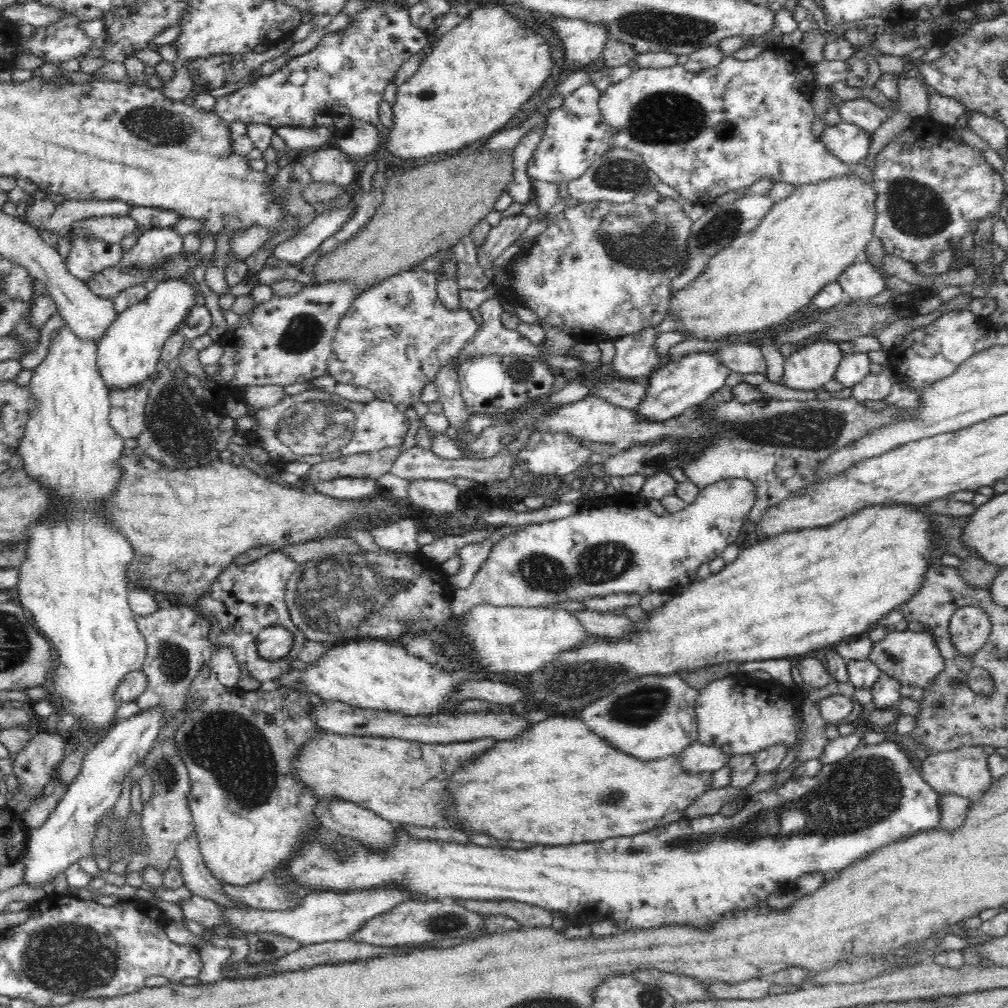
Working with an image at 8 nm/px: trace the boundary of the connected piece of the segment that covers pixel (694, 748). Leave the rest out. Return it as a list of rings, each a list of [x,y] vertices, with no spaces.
[[[694,741],[679,756],[684,772],[698,774],[704,772],[706,775],[726,766],[731,758],[730,753],[725,753],[714,745],[702,744],[700,741]]]

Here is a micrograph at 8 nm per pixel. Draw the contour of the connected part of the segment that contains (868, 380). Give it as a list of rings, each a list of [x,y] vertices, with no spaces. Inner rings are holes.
[[[890,364],[883,367],[878,374],[870,373],[864,377],[856,386],[852,386],[853,398],[858,403],[882,401],[892,392],[894,383],[899,380],[896,372]]]

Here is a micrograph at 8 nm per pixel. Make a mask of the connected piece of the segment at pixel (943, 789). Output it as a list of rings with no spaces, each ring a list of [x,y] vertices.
[[[963,746],[928,755],[921,764],[922,778],[937,792],[964,798],[977,798],[990,786],[992,775],[988,770],[988,755],[981,746]]]

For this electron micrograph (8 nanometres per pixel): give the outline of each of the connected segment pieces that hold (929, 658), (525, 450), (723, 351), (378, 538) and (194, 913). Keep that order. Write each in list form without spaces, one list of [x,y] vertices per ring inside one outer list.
[[[909,629],[888,633],[882,640],[873,644],[869,661],[874,662],[881,672],[900,681],[924,688],[946,668],[944,657],[935,645],[933,634],[929,631],[914,632]]]
[[[534,431],[519,451],[516,466],[535,475],[566,476],[586,467],[593,452],[580,445],[582,440],[566,432]]]
[[[735,342],[725,344],[714,352],[718,360],[734,372],[740,374],[764,374],[766,376],[766,360],[758,344],[752,342]]]
[[[410,517],[400,518],[400,521],[376,527],[370,530],[374,540],[380,548],[385,550],[401,550],[401,552],[419,552],[416,538],[423,531],[423,526],[417,524],[415,519]]]
[[[190,896],[182,900],[180,904],[184,917],[190,921],[196,921],[204,926],[205,934],[208,936],[211,930],[219,930],[224,927],[223,908],[212,900],[200,896]]]

